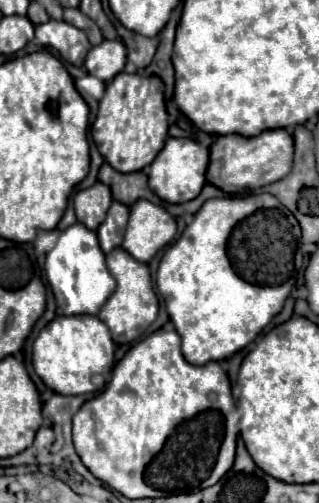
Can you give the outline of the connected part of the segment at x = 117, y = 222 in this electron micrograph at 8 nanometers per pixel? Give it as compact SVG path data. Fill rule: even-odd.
M112 202L106 220L100 224L100 228L96 230L98 240L100 240L100 248L108 254L108 250L120 246L122 238L124 238L124 226L128 222L128 206L124 206L122 202Z

